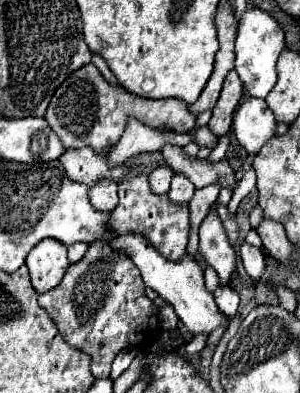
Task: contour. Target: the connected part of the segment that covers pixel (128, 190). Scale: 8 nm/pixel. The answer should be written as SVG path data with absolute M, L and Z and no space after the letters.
M145 174L127 178L119 184L119 204L111 212L111 226L115 230L137 230L143 234L163 256L181 258L189 240L189 208L173 204L167 196L153 194Z

